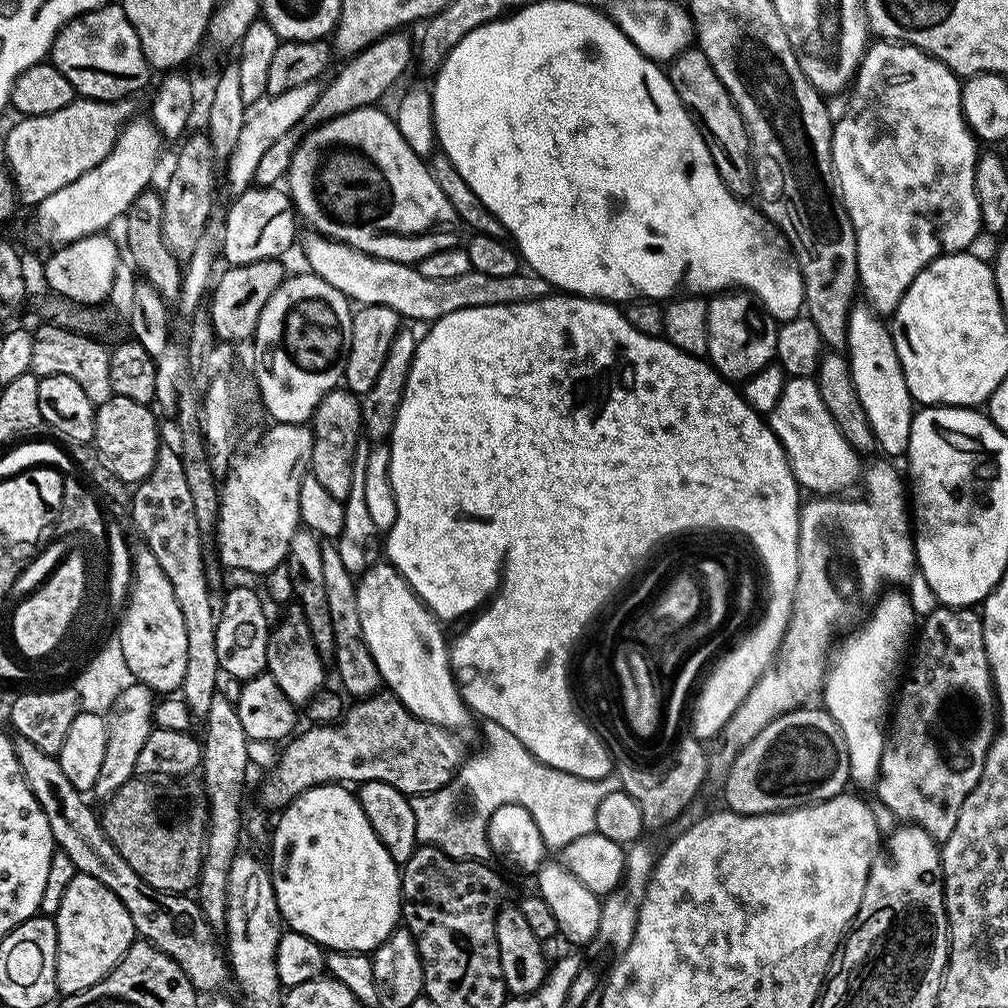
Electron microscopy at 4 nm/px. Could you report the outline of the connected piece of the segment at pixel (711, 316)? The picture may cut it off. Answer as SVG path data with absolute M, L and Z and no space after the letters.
M725 290L708 300L708 355L713 368L729 382L743 382L758 374L776 355L777 321L764 309L755 296L743 290Z

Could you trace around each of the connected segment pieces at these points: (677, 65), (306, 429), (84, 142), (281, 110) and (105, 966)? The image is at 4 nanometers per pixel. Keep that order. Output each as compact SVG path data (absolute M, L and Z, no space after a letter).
M689 46L685 52L680 52L666 68L670 82L682 98L682 102L692 113L698 130L710 150L710 158L714 158L714 166L718 166L718 174L722 182L741 198L751 197L754 192L754 177L752 175L752 144L748 141L748 131L744 119L735 102L730 98L726 86L714 74L714 66L706 58L699 47Z
M273 423L271 427L260 445L223 477L219 489L216 552L226 567L240 572L272 572L281 567L288 559L290 538L301 527L298 494L302 478L312 467L312 430L308 424Z
M77 98L70 106L54 110L54 114L25 116L8 132L4 140L4 152L12 182L21 205L40 204L54 190L70 186L74 178L82 178L86 170L94 170L120 137L120 129L133 119L131 99L90 100Z
M319 81L303 83L285 93L276 96L266 96L251 107L245 115L244 124L234 150L226 158L226 178L228 190L231 197L240 196L245 190L251 187L255 181L256 168L265 154L266 150L290 128L299 125L302 118L312 108L314 102L319 98L322 86Z
M77 874L70 886L66 886L66 894L62 894L54 919L58 938L56 991L64 996L72 996L97 984L137 939L136 927L130 914L126 914L126 906L122 906L122 902L118 902L118 894L102 886L98 878Z

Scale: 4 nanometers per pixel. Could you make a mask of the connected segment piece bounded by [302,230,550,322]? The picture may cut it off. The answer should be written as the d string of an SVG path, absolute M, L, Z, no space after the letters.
M311 230L303 233L304 260L307 271L314 273L322 282L330 282L349 301L357 305L386 306L409 321L427 320L435 322L454 310L466 310L478 306L502 306L503 304L525 304L527 300L540 300L549 295L550 285L546 278L528 270L510 274L506 278L490 278L490 274L467 272L459 278L422 278L419 267L410 264L395 264L392 260L380 260L362 250L352 248L328 236L320 236Z

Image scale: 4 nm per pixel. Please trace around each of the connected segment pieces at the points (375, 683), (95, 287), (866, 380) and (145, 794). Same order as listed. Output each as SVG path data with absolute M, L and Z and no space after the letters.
M322 543L322 575L326 581L326 599L330 606L330 623L334 626L334 650L331 657L336 660L336 676L352 698L367 698L381 691L380 671L366 646L362 634L362 622L358 619L358 594L352 572L346 570L335 543Z
M96 233L73 243L57 247L44 266L44 278L55 295L65 301L85 306L98 306L111 295L113 278L120 263L120 246L108 236L109 233Z
M867 302L853 303L848 316L846 357L852 372L854 390L866 410L866 416L876 439L876 448L885 457L903 457L908 451L910 426L914 415L914 401L906 386L906 374L892 341L892 329Z
M133 778L109 796L103 808L99 817L104 832L118 854L130 862L142 879L163 892L184 894L195 889L204 861L204 838L208 834L208 795L204 793L204 785L199 779L176 778L171 782L149 782L144 778Z

